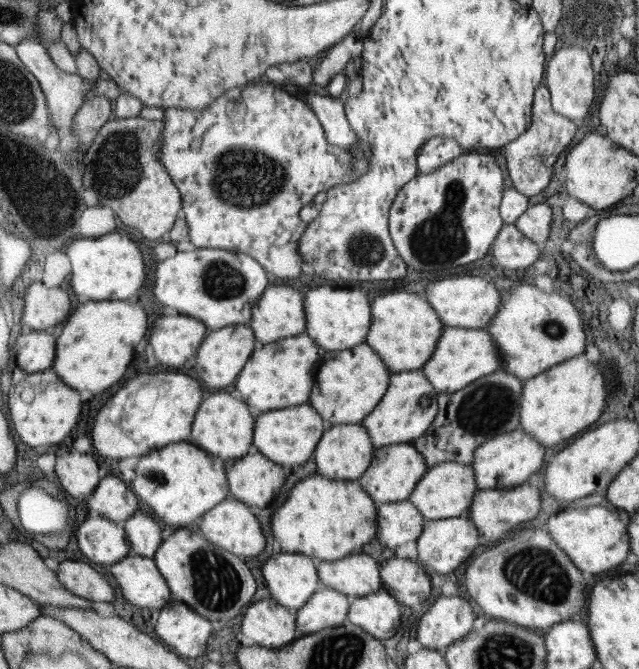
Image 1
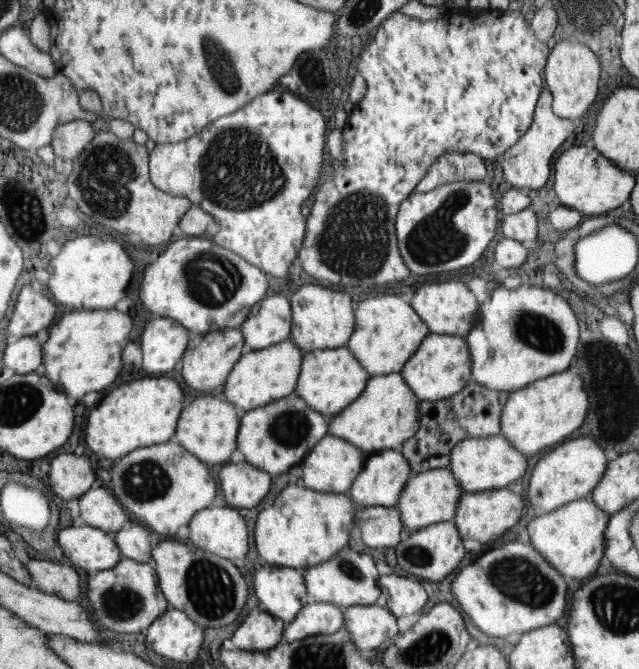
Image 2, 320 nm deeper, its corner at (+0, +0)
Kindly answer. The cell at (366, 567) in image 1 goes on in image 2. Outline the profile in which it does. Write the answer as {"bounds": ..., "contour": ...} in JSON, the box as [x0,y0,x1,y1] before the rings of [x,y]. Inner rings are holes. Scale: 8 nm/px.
{"bounds":[303,546,382,609],"contour":[[[348,546],[334,554],[330,560],[303,569],[303,577],[308,595],[315,603],[332,603],[340,609],[356,605],[374,605],[382,599],[378,581],[381,577],[368,554],[354,552]]]}

